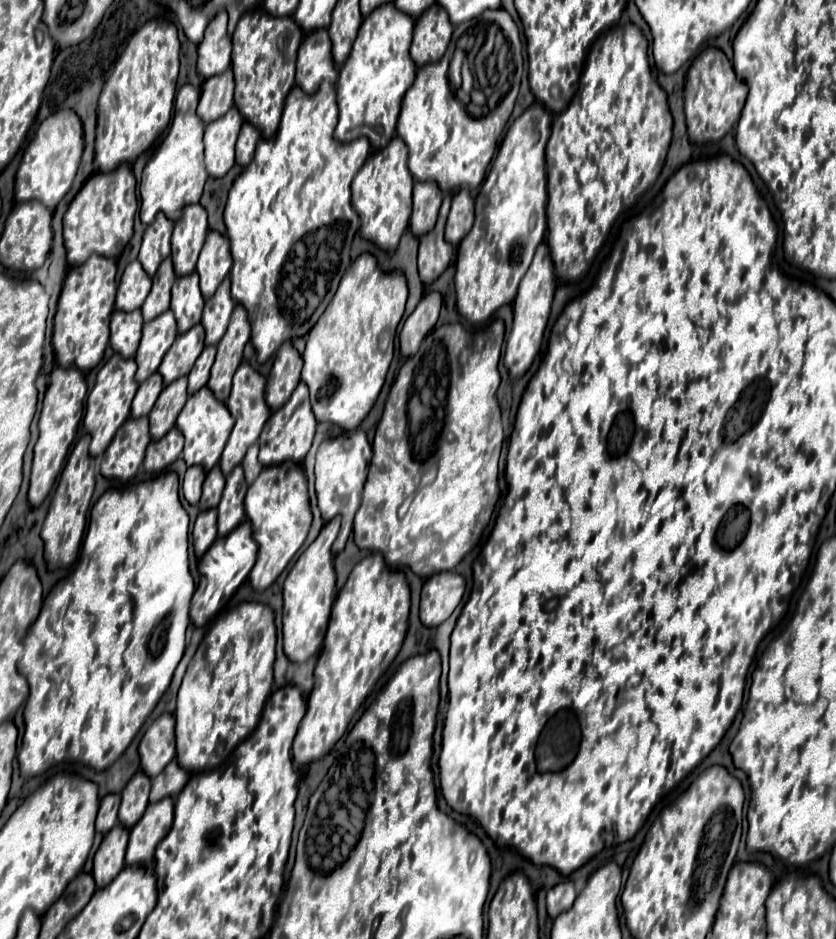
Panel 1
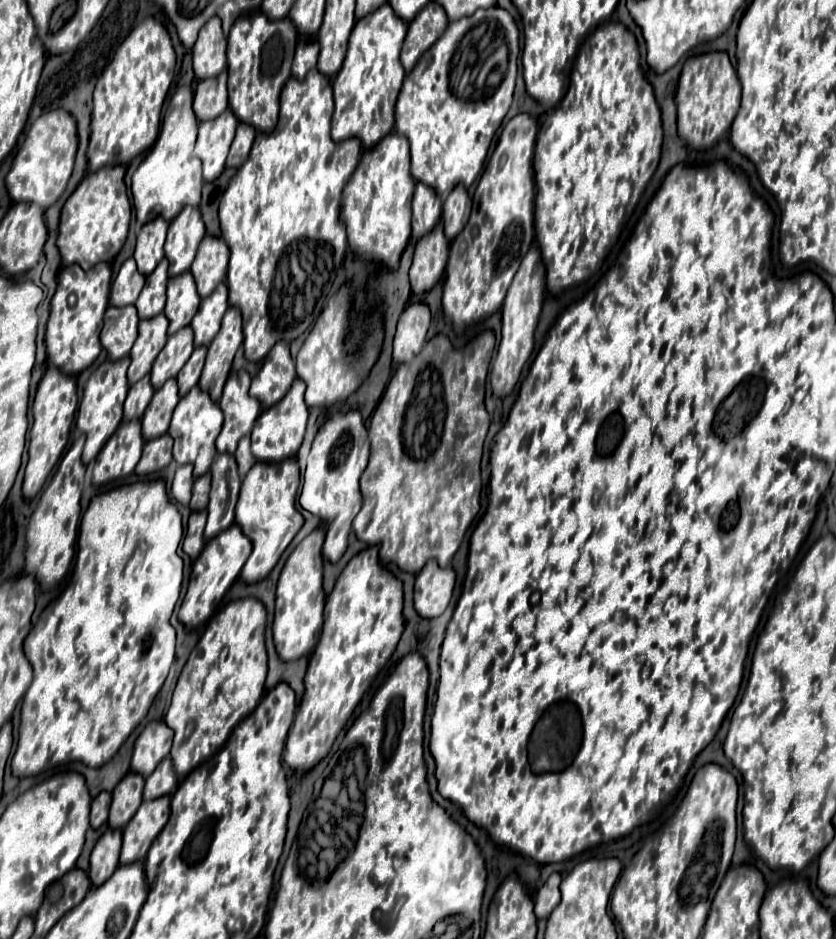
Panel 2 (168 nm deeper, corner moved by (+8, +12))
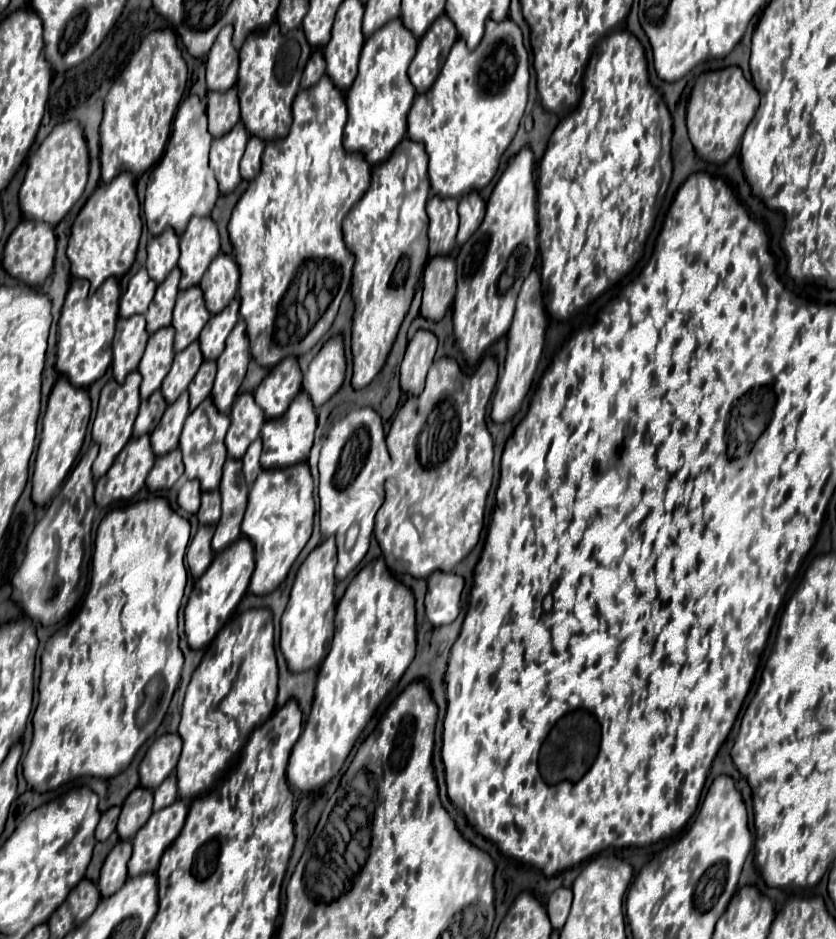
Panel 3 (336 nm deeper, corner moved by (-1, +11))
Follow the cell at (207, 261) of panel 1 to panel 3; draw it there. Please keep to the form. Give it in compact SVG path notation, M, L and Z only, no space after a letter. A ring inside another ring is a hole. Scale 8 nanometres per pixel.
M220 253L210 263L206 277L202 277L200 289L204 293L206 309L212 315L220 313L236 297L236 291L238 291L238 265L236 265L236 261L228 255Z

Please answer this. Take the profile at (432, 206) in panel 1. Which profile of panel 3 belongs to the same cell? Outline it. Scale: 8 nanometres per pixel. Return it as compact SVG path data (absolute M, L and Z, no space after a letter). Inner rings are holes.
M430 197L426 211L430 217L430 257L450 255L456 247L456 231L458 231L458 201L456 199L440 199Z

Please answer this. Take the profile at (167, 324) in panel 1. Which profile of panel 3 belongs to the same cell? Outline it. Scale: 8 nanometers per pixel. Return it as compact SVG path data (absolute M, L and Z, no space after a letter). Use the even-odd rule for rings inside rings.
M164 327L156 333L150 335L148 339L148 347L146 353L140 361L140 375L142 375L142 385L140 385L140 397L146 399L150 397L150 393L158 391L164 377L170 371L172 359L174 359L174 329L172 327Z

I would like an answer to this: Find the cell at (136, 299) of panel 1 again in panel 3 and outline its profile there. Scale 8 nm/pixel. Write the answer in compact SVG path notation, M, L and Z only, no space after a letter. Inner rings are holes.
M142 267L128 283L128 291L120 299L120 317L132 317L146 313L152 297L156 293L156 283L148 277L146 269Z

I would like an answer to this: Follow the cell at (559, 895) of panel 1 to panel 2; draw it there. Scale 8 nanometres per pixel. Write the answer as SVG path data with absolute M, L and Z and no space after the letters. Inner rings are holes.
M551 874L549 880L539 888L535 896L535 914L537 918L547 918L551 910L559 904L559 884L561 884L561 874Z

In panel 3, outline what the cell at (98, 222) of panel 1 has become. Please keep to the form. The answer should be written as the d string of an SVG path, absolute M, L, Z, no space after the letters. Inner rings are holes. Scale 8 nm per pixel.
M120 173L112 183L98 185L98 189L86 201L86 205L82 207L82 211L78 213L78 217L72 225L72 235L68 241L68 259L72 263L72 277L88 279L92 293L108 277L120 279L132 267L132 263L136 259L140 233L142 233L142 219L140 219L140 203L138 203L138 195L136 195L136 187L134 187L134 175Z

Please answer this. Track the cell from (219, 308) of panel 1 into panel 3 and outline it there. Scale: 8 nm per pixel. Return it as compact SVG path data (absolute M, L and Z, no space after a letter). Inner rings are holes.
M236 297L222 313L212 315L206 327L202 329L198 341L200 341L200 349L206 361L214 361L220 357L224 349L224 341L238 321L238 309L240 309L240 301Z

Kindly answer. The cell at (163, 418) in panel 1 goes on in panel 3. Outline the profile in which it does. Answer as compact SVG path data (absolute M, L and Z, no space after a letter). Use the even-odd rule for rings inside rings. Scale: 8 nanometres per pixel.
M182 393L176 403L168 405L162 421L158 423L158 427L150 435L152 449L154 449L154 453L158 457L174 451L178 447L182 425L186 421L188 413L190 413L190 409L188 409L188 393Z

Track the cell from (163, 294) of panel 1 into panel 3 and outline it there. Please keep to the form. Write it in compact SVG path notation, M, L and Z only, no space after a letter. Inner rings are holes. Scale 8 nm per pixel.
M172 269L172 273L166 277L164 283L158 285L154 301L150 309L146 311L146 329L148 333L156 333L162 327L168 327L172 323L172 309L178 295L178 281L180 281L180 269Z

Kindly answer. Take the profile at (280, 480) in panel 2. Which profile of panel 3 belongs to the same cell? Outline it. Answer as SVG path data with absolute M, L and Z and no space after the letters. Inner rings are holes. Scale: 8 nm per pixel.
M306 463L286 469L266 469L258 475L250 489L248 509L242 521L242 533L252 541L256 551L256 569L250 581L254 595L268 595L286 579L292 563L312 535L314 513L314 481Z

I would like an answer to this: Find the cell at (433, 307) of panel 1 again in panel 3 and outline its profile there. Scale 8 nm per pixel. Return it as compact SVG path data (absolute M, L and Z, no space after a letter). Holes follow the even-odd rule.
M418 331L408 343L402 367L400 367L400 387L404 393L418 397L424 389L426 373L432 365L438 339L430 331Z

